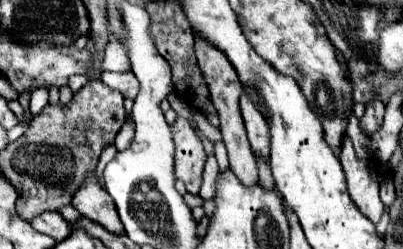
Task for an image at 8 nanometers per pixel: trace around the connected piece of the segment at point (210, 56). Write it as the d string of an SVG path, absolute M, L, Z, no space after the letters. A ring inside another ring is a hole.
M196 37L196 57L198 57L198 67L204 75L204 81L208 85L208 91L210 91L210 99L212 99L212 105L214 109L218 111L218 117L220 117L220 131L222 131L222 139L224 139L224 145L228 149L228 159L230 159L230 167L232 171L236 173L236 177L244 183L244 185L254 185L258 181L258 169L256 169L256 157L252 153L252 147L248 143L248 137L246 137L246 127L244 127L244 121L242 121L242 115L240 115L240 107L238 107L238 99L240 95L244 93L242 89L242 83L238 81L238 75L232 67L232 63L228 63L228 59L212 45L208 45L204 39Z

